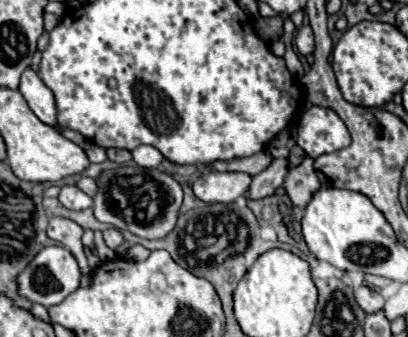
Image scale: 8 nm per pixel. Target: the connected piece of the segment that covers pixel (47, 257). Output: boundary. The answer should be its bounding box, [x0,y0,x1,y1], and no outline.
[16,246,82,308]

